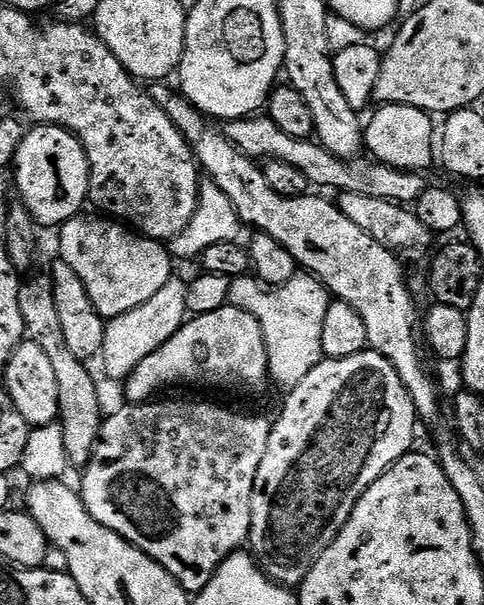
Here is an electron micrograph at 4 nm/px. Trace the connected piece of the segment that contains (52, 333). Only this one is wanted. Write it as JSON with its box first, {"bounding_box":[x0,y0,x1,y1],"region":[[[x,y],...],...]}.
{"bounding_box":[18,273,102,468],"region":[[[47,273],[36,274],[33,278],[25,277],[18,292],[18,309],[22,312],[22,324],[27,341],[38,344],[42,352],[50,359],[54,367],[54,376],[58,380],[58,404],[62,428],[62,444],[68,457],[68,466],[83,468],[88,465],[96,437],[100,434],[102,413],[100,414],[100,390],[87,370],[85,359],[74,356],[66,345],[62,333],[62,324],[58,317],[58,308],[54,308],[54,288]]]}

